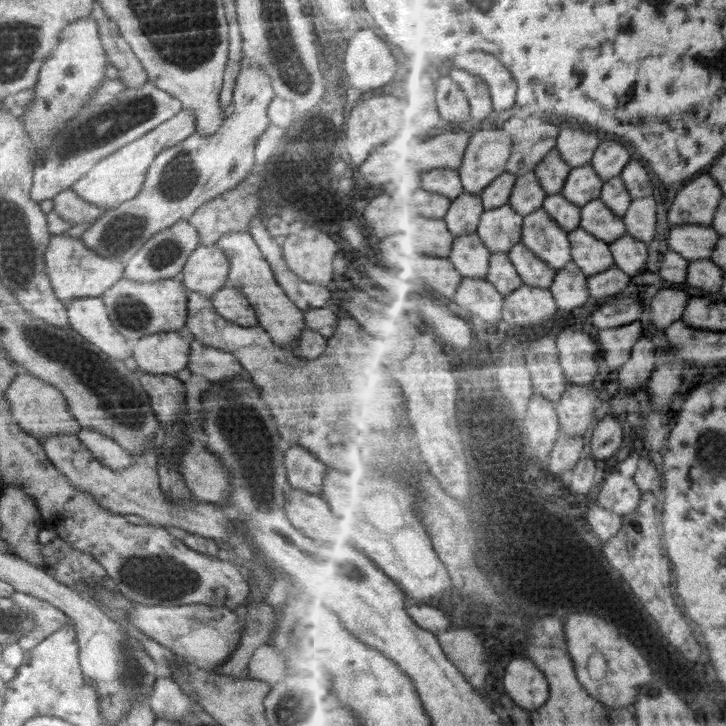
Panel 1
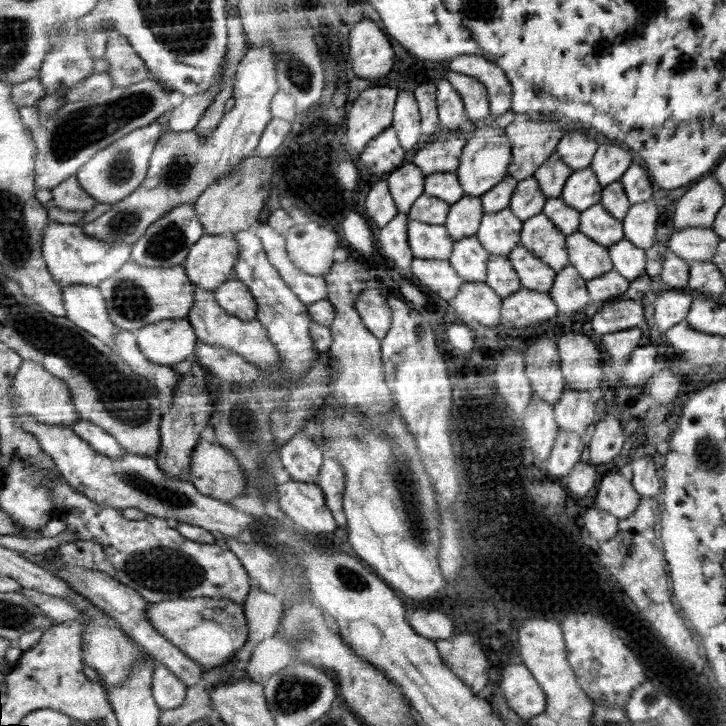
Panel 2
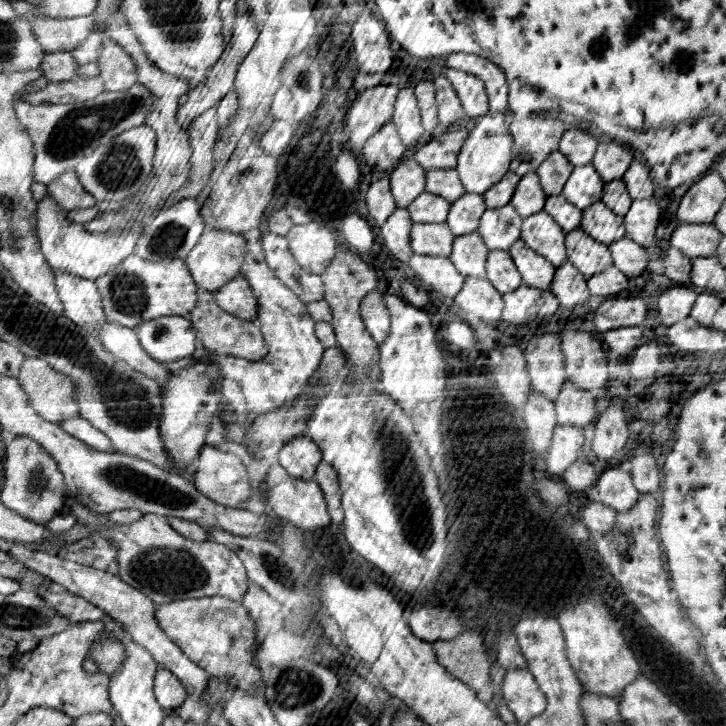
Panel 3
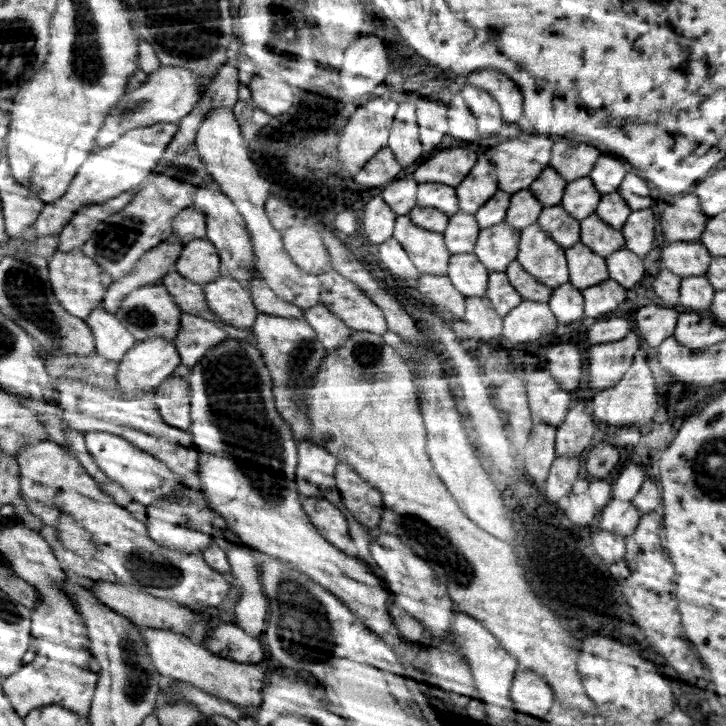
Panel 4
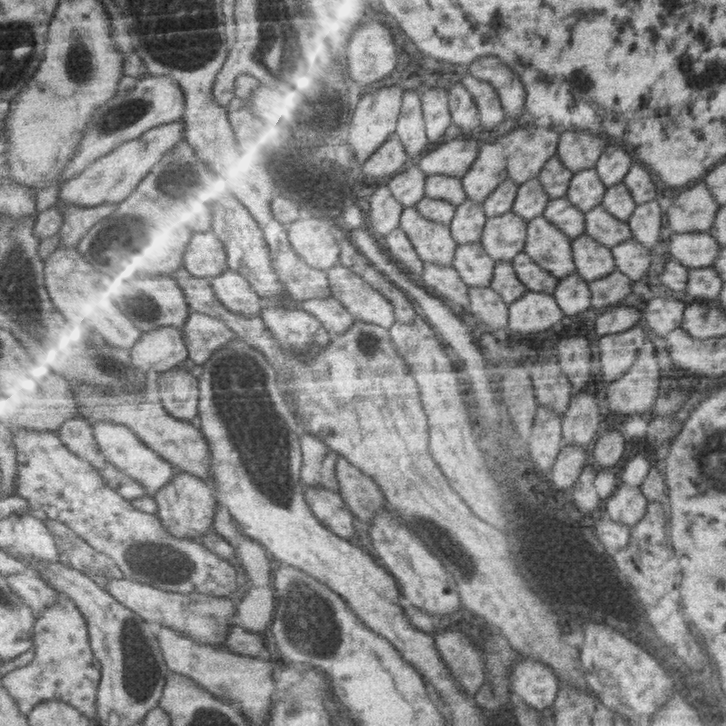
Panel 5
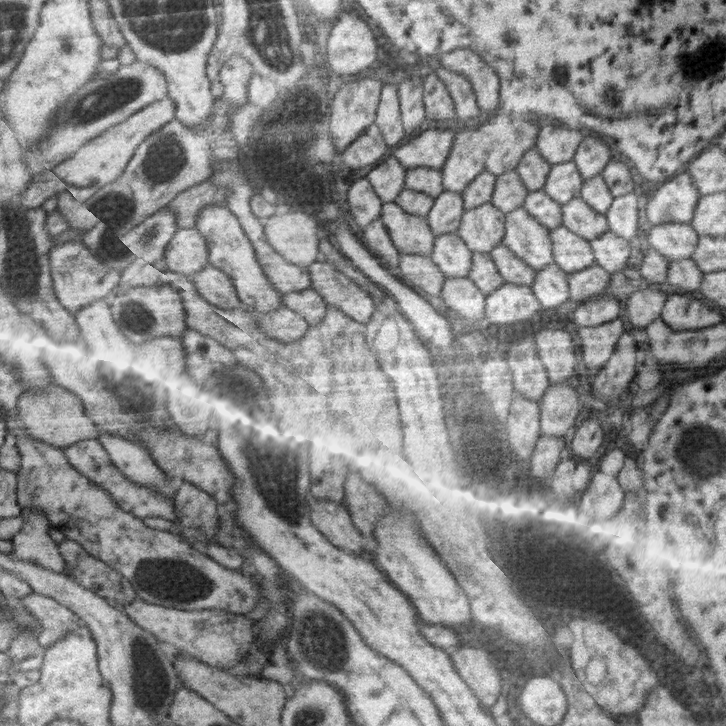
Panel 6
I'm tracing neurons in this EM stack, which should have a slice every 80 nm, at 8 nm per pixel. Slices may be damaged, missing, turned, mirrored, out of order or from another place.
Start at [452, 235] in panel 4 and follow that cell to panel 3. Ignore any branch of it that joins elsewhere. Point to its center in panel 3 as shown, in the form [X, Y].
[464, 216]

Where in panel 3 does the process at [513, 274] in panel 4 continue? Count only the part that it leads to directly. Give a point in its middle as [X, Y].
[536, 271]

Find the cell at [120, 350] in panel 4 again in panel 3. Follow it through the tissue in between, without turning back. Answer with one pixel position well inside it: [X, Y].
[83, 304]

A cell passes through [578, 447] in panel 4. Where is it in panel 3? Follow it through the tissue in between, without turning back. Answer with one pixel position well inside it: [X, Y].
[575, 407]

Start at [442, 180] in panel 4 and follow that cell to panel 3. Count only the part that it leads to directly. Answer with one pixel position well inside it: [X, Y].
[442, 153]

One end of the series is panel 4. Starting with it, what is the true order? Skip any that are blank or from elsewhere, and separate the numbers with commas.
4, 5, 6, 1, 2, 3

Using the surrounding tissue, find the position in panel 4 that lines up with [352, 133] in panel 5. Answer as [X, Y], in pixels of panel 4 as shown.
[347, 139]

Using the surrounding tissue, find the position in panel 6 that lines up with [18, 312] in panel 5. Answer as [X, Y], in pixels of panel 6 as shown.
[24, 313]

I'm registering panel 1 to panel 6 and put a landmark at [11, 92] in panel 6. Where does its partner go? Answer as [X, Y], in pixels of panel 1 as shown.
[27, 111]

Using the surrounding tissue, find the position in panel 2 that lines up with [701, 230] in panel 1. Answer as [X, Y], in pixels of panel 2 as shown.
[700, 237]

